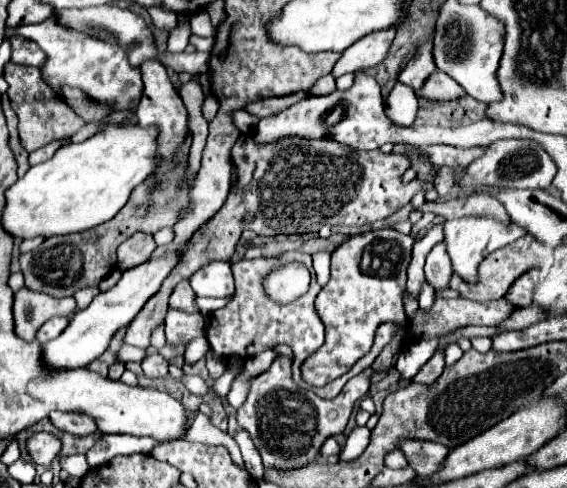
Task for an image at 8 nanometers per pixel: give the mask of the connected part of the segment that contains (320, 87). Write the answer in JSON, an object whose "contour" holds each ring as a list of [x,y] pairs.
{"contour":[[[325,75],[309,89],[309,95],[327,95],[333,91],[335,91],[335,79],[331,75]]]}

